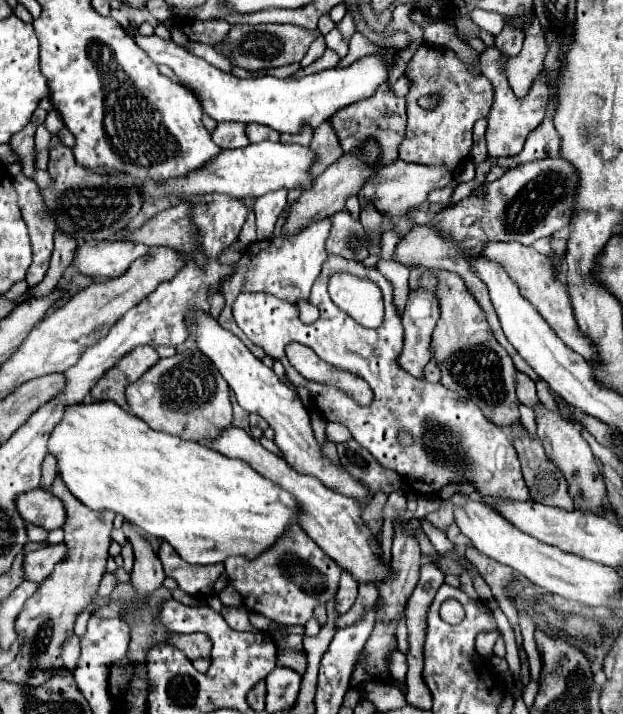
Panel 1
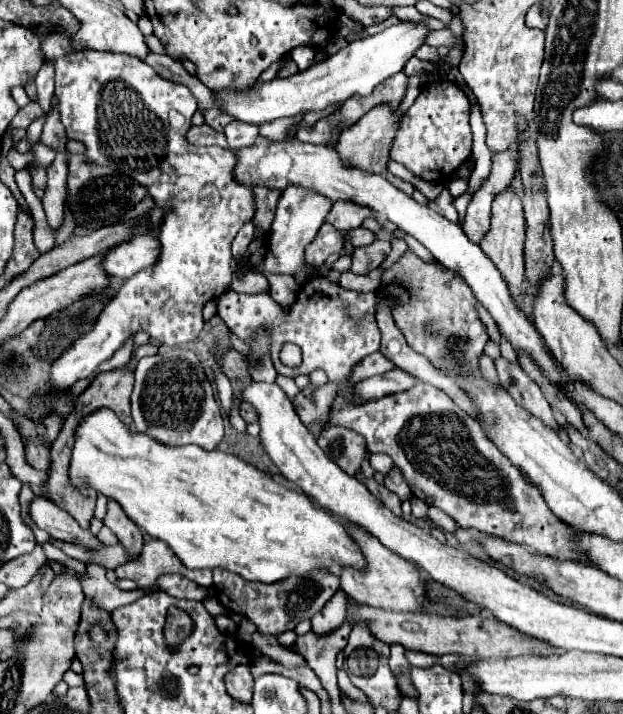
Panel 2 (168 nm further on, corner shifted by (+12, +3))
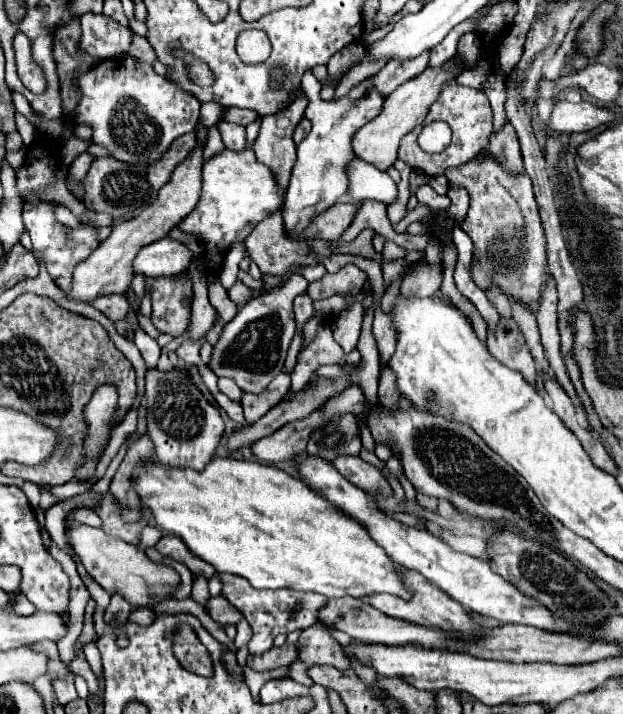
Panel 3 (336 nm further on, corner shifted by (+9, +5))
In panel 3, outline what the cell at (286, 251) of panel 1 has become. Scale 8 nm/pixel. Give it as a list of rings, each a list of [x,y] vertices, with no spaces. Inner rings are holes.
[[[307,71],[303,75],[303,91],[309,99],[305,117],[313,127],[309,135],[297,145],[297,161],[285,197],[287,205],[283,211],[283,221],[289,233],[303,231],[311,223],[311,215],[329,209],[347,191],[347,177],[343,175],[343,167],[351,163],[353,157],[357,157],[351,139],[365,123],[375,119],[383,107],[383,97],[375,91],[375,87],[371,87],[371,83],[367,83],[367,79],[355,85],[345,97],[323,101],[319,95],[321,83],[313,77],[311,71]]]

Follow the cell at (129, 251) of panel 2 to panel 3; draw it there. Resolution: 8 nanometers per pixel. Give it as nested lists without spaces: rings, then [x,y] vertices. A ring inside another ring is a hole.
[[[163,237],[139,251],[133,261],[133,269],[145,277],[171,277],[189,269],[193,253],[187,245]]]

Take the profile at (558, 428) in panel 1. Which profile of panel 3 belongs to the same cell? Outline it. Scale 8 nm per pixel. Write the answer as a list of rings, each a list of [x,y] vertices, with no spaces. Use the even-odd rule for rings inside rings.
[[[499,317],[495,329],[487,327],[487,347],[497,361],[517,369],[529,383],[535,385],[535,361],[527,351],[527,343],[519,331],[519,325],[511,317]]]

